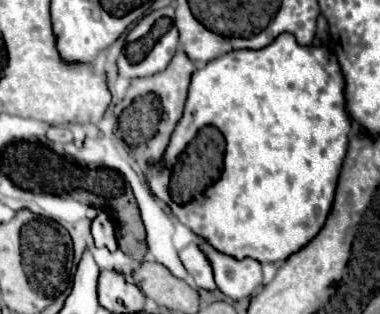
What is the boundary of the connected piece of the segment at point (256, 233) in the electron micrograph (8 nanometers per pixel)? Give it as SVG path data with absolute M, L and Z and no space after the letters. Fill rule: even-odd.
M289 32L279 34L261 50L233 50L207 62L207 66L197 70L191 78L183 118L163 156L165 166L147 166L145 170L149 174L151 192L171 206L177 220L189 226L197 236L203 236L219 252L233 258L255 258L259 262L285 260L319 232L331 208L339 164L347 152L347 134L351 130L351 120L345 112L343 84L345 80L339 72L337 56L331 54L331 50L325 46L301 46ZM181 152L181 166L175 166ZM179 194L195 196L189 200Z

